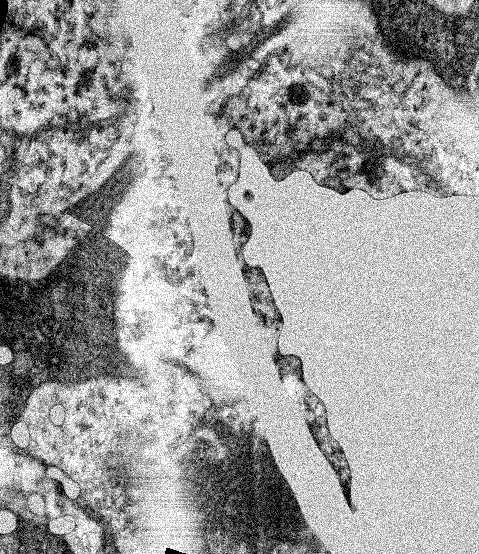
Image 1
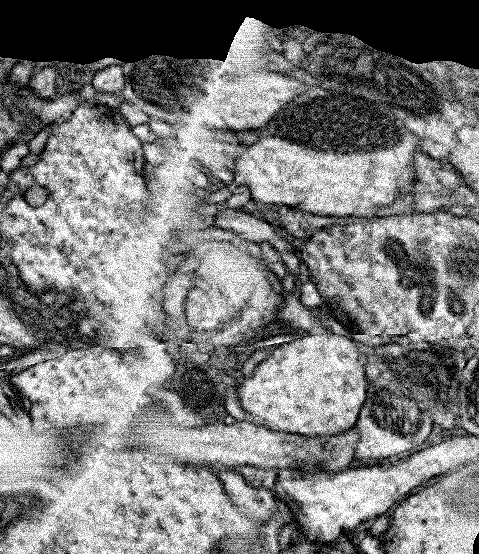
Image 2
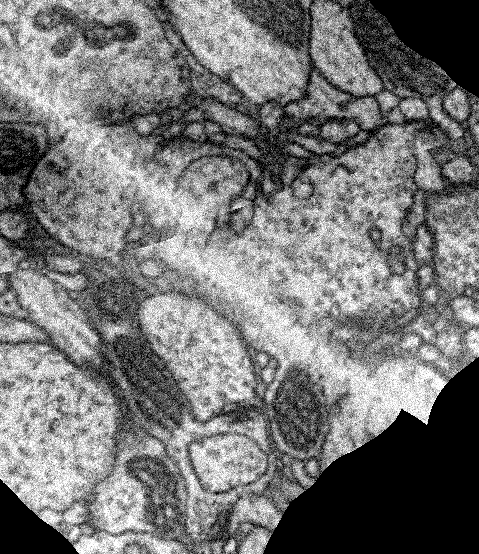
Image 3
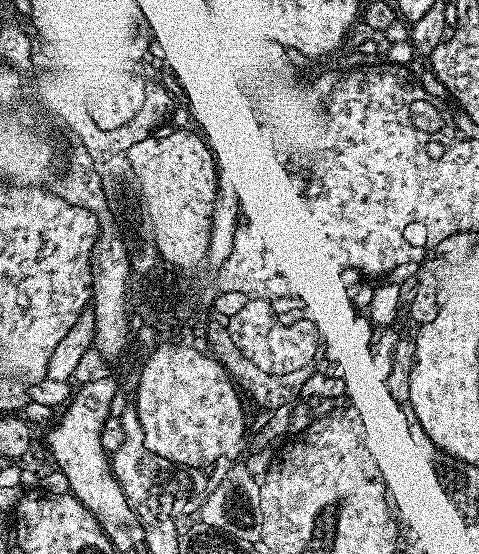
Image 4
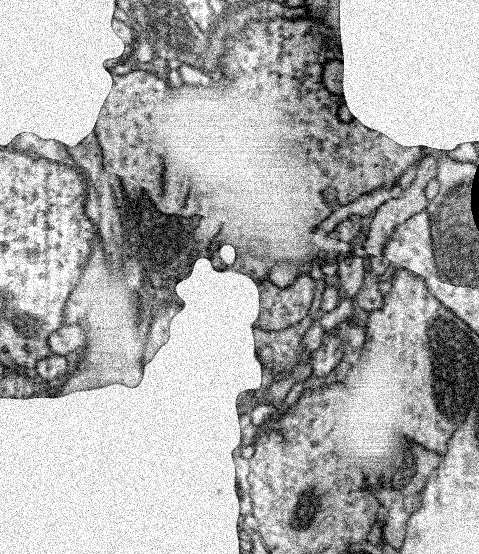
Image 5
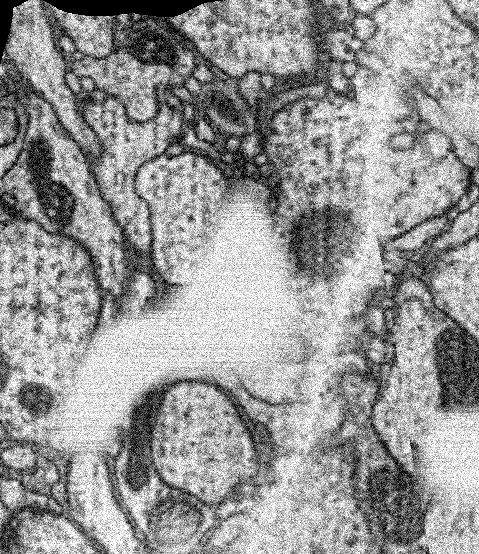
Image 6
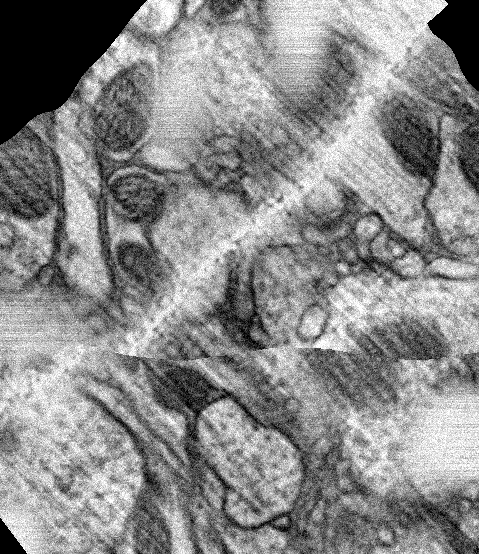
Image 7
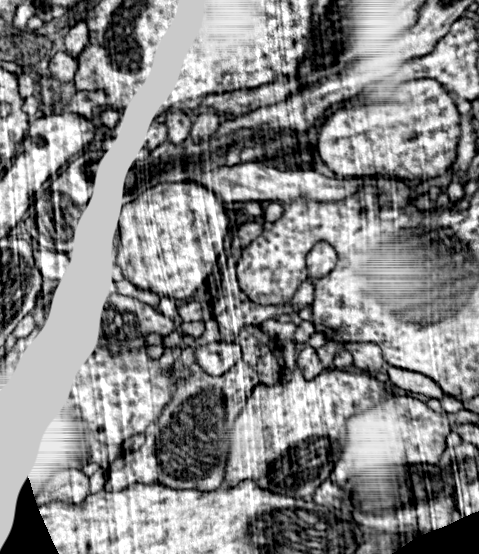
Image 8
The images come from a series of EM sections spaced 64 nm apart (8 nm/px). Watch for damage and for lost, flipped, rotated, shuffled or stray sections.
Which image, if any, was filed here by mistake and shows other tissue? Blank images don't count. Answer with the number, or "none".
1

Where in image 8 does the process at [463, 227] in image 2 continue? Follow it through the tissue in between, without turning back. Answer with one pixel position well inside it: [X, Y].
[115, 397]

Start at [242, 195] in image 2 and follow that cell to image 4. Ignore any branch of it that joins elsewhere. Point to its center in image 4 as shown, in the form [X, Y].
[424, 307]

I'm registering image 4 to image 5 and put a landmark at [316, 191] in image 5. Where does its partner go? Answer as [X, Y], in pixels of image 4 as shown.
[403, 231]

